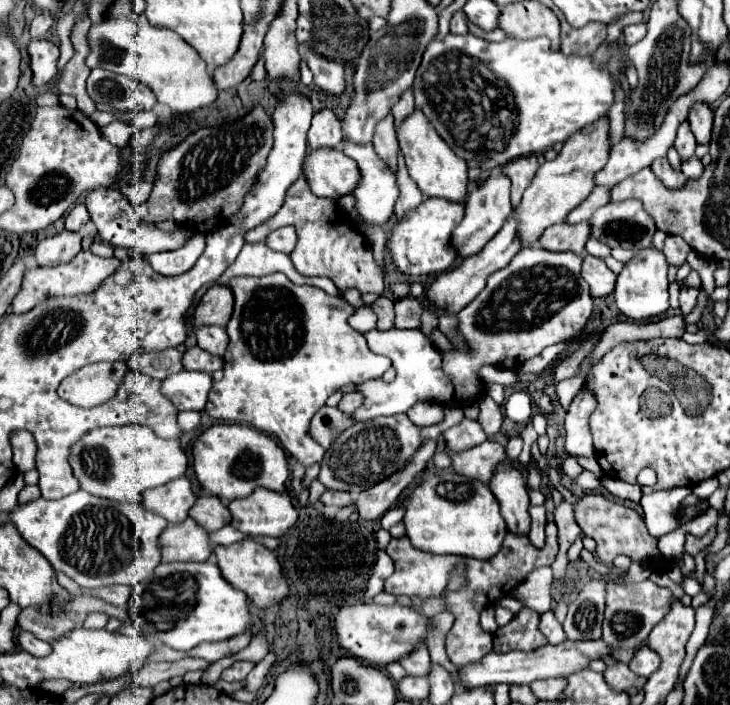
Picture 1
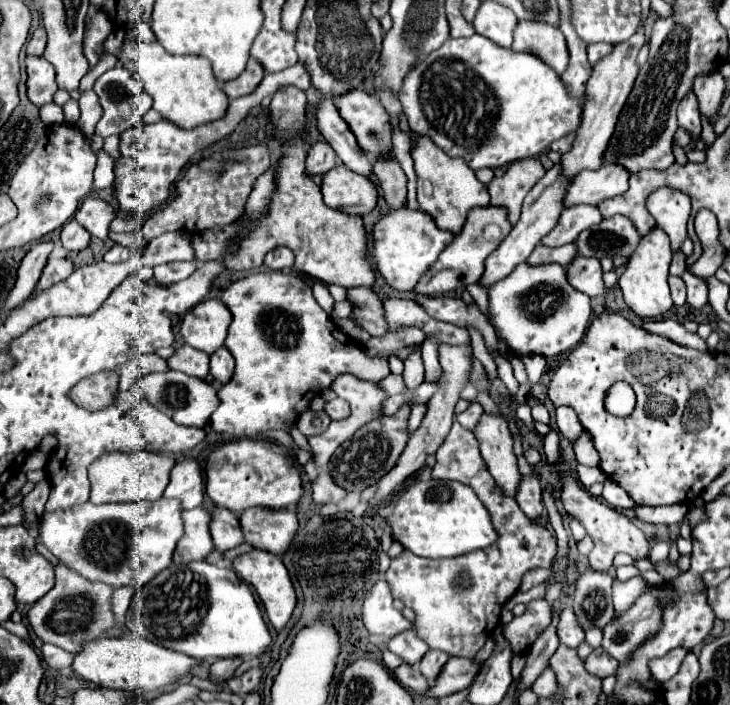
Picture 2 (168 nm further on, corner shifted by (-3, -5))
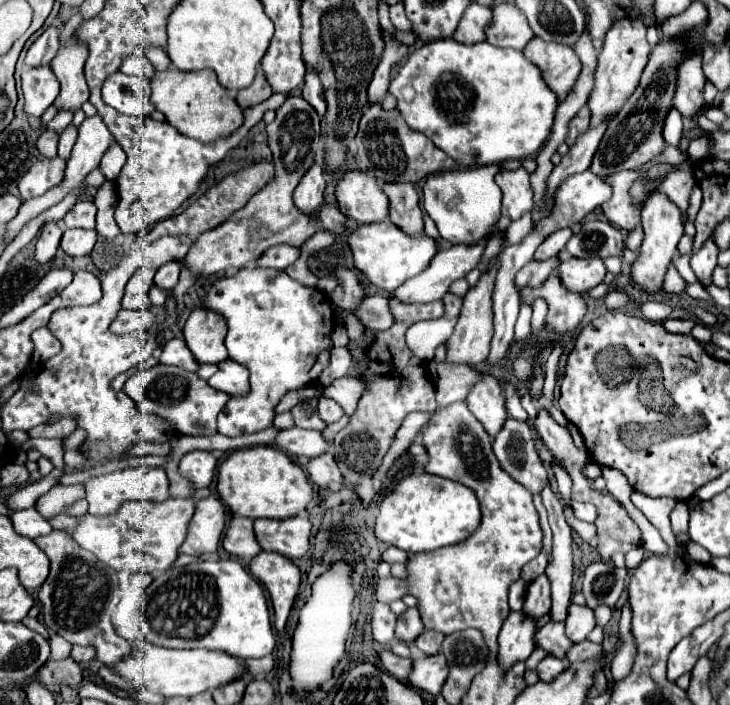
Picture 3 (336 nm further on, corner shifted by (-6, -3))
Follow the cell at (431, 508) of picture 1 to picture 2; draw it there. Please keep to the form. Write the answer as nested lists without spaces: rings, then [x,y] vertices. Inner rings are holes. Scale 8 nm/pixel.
[[[418,480],[404,488],[394,501],[381,507],[378,514],[390,526],[392,538],[422,558],[462,556],[480,546],[490,546],[496,540],[490,514],[474,490],[450,480]]]

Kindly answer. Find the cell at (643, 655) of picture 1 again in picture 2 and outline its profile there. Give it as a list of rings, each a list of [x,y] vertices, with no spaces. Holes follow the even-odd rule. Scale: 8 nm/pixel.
[[[674,648],[674,650],[670,650],[666,656],[652,660],[652,662],[650,662],[650,670],[652,670],[654,680],[658,680],[660,684],[668,682],[668,680],[678,672],[678,668],[680,668],[680,664],[682,664],[682,660],[684,660],[686,654],[688,654],[688,650],[684,650],[684,648]]]

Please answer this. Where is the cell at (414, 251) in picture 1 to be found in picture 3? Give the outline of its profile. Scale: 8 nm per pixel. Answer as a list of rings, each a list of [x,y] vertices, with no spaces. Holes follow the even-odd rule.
[[[391,220],[375,222],[357,228],[349,236],[349,246],[353,250],[355,268],[359,268],[367,280],[387,292],[397,290],[405,280],[417,276],[425,266],[429,266],[431,258],[437,254],[437,240],[427,236],[425,232],[405,234]]]

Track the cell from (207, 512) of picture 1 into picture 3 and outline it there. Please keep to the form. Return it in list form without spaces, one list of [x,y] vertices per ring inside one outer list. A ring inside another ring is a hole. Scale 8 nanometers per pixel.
[[[233,516],[229,522],[229,528],[223,538],[223,548],[231,556],[243,556],[253,558],[261,552],[255,534],[253,534],[253,520],[245,520],[241,516]]]

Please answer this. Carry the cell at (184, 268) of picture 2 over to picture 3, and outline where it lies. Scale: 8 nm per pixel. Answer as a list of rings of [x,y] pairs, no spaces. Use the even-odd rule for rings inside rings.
[[[167,262],[157,270],[155,284],[163,290],[171,290],[171,288],[175,288],[175,284],[179,280],[179,272],[181,272],[181,268],[177,262]]]

